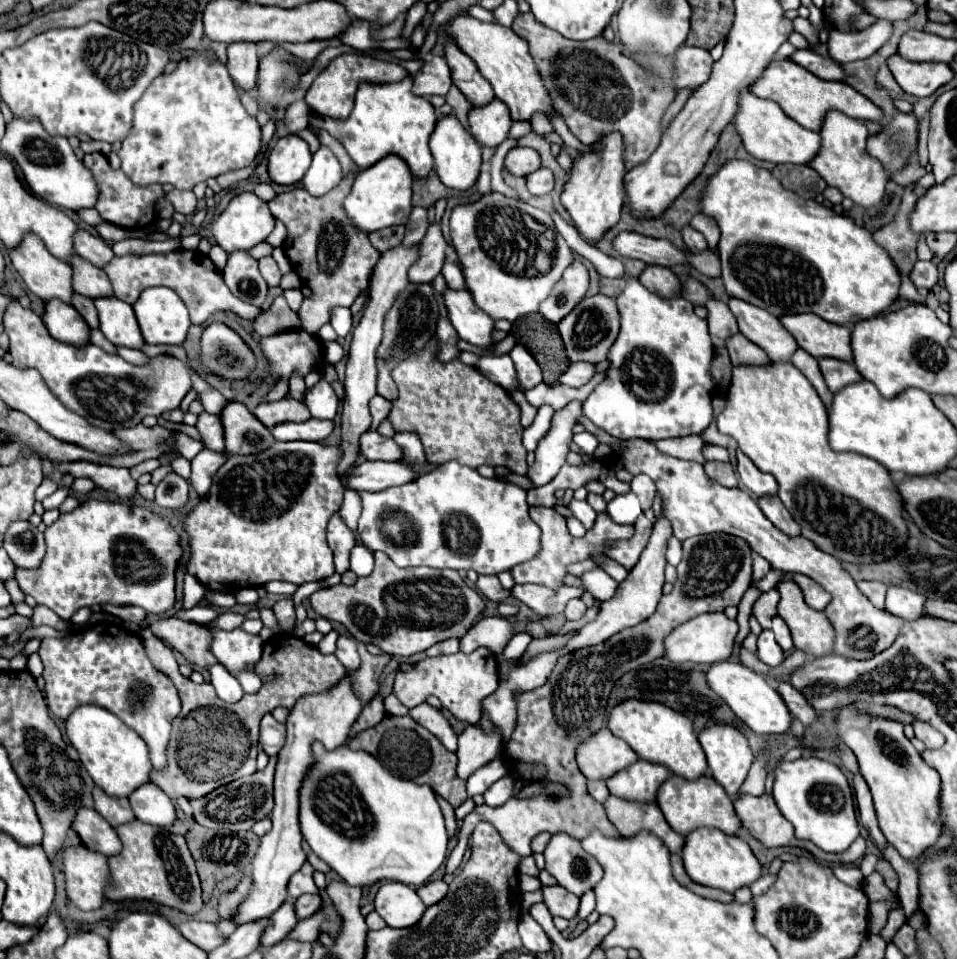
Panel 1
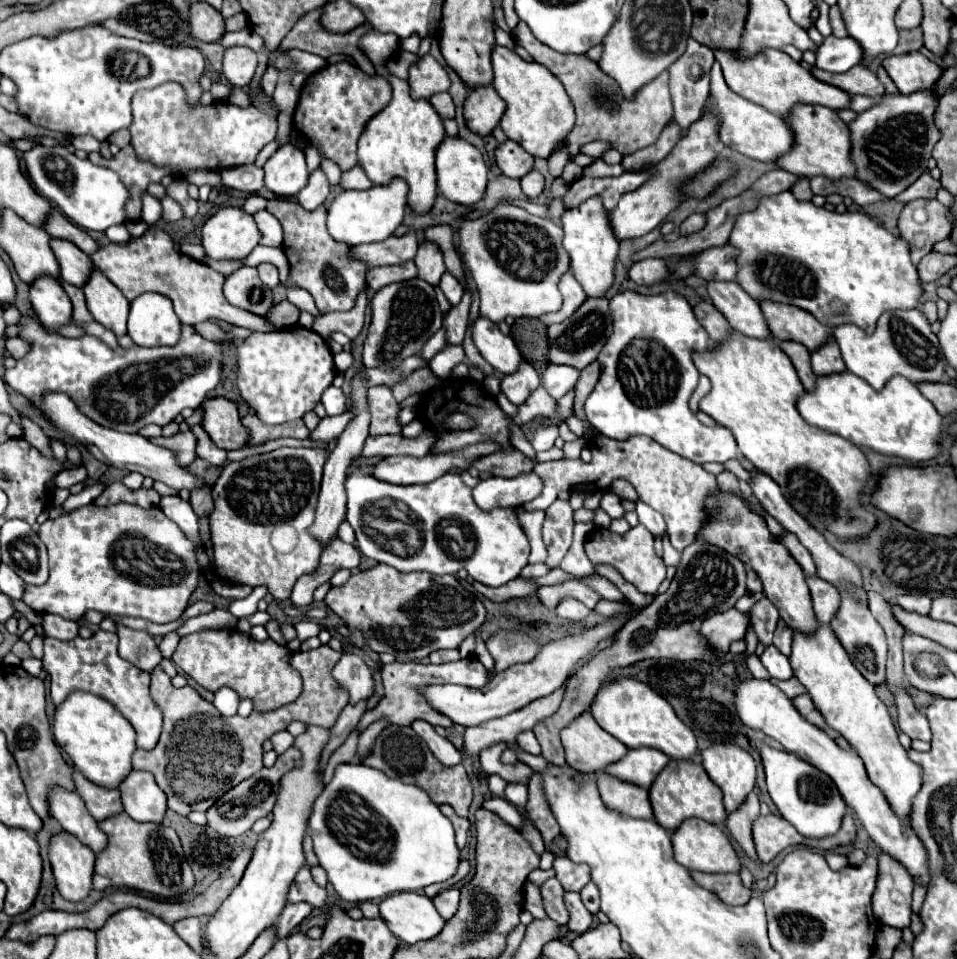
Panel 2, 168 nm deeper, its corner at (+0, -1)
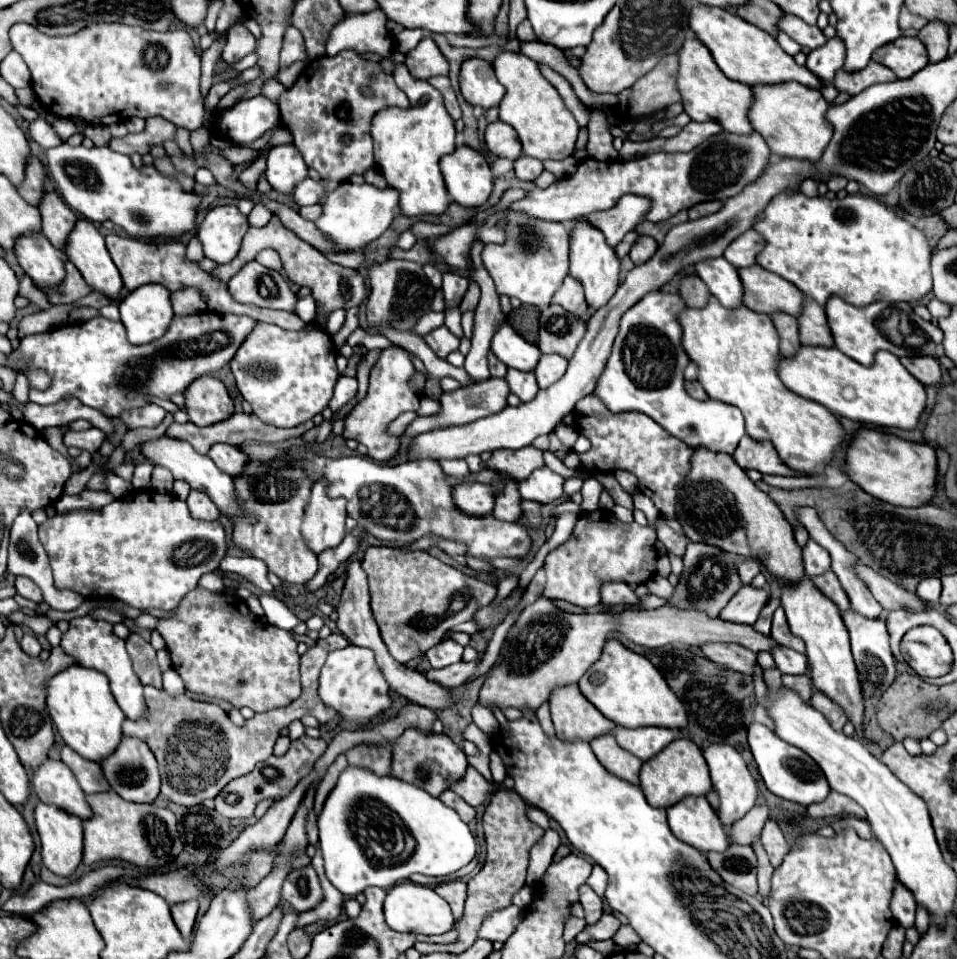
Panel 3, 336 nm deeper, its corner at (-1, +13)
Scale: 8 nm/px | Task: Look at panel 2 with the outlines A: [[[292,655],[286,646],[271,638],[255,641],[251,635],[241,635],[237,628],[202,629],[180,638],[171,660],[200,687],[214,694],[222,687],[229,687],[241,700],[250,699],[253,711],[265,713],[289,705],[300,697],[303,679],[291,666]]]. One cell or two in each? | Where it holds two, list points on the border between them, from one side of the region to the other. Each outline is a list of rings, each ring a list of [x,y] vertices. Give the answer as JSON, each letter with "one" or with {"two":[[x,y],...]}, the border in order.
{"A":"one"}

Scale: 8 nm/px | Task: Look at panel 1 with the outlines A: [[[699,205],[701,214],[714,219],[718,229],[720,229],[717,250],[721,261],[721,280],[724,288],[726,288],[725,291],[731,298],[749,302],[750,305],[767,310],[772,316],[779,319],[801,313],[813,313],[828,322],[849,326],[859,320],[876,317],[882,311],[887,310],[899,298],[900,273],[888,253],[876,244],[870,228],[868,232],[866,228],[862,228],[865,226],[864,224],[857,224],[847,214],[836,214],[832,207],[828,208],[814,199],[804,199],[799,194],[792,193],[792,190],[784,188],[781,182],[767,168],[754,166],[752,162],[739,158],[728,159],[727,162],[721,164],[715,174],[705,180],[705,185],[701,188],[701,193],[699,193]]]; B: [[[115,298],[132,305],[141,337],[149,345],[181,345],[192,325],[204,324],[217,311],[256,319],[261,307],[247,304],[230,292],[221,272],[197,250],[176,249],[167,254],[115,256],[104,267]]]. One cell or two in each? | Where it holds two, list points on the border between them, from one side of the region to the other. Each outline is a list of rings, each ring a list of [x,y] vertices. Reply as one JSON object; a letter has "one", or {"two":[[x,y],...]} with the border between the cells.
{"A":"one","B":{"two":[[132,305],[147,287],[165,286],[170,288],[182,300],[191,323]]}}

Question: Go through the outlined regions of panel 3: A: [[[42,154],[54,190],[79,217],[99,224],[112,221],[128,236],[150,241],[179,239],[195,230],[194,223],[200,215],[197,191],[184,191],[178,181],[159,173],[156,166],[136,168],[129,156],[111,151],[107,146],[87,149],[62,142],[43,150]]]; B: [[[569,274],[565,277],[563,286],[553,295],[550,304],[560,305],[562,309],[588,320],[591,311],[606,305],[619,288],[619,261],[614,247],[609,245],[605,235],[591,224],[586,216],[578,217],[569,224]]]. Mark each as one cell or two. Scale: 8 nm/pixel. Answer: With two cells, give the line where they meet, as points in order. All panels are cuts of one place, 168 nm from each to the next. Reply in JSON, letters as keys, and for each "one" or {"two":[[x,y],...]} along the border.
{"A":"one","B":{"two":[[569,274],[582,284],[584,299],[590,311]]}}

